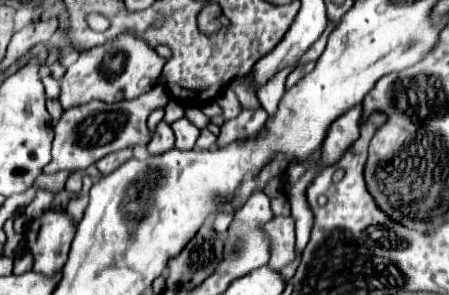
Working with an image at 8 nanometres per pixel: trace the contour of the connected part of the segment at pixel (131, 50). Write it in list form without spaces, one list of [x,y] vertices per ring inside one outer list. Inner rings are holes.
[[[122,32],[118,38],[106,44],[80,52],[78,60],[66,70],[62,78],[60,104],[62,108],[72,108],[90,100],[102,100],[110,104],[138,98],[140,94],[152,90],[164,64],[166,58],[160,58],[144,38],[138,38],[132,32]]]

